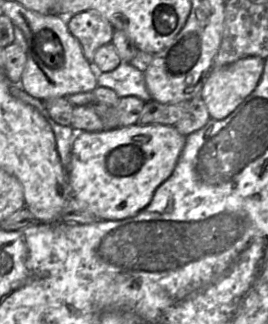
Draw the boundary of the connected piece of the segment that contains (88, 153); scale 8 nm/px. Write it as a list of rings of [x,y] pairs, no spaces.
[[[131,125],[100,132],[77,132],[67,170],[73,198],[103,221],[117,221],[138,214],[152,200],[156,189],[173,173],[186,137],[170,125]]]

